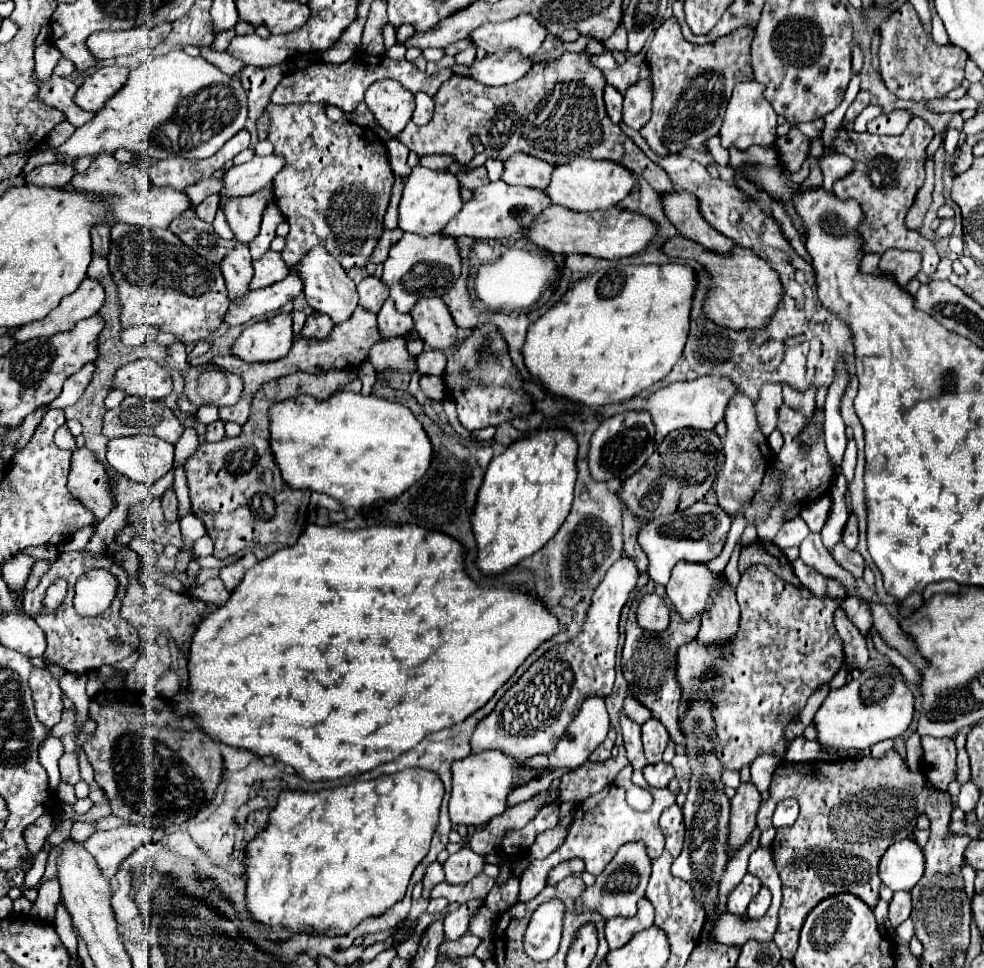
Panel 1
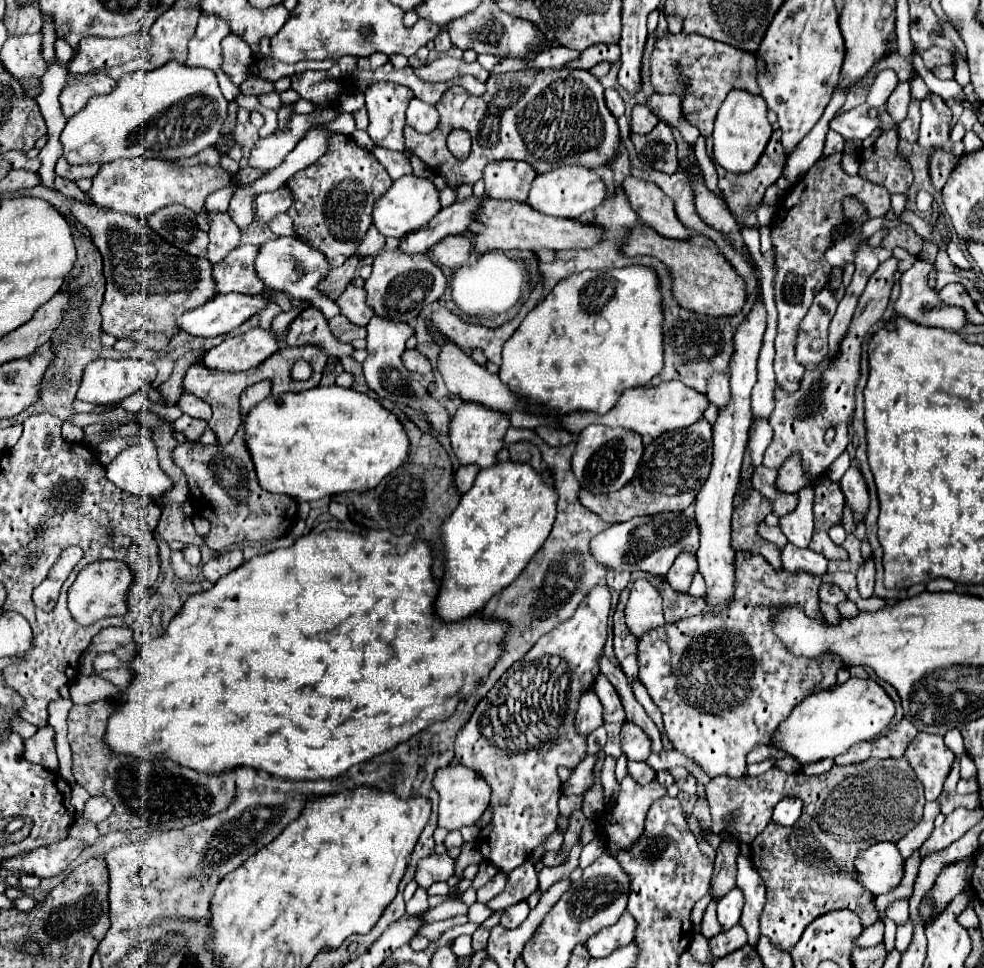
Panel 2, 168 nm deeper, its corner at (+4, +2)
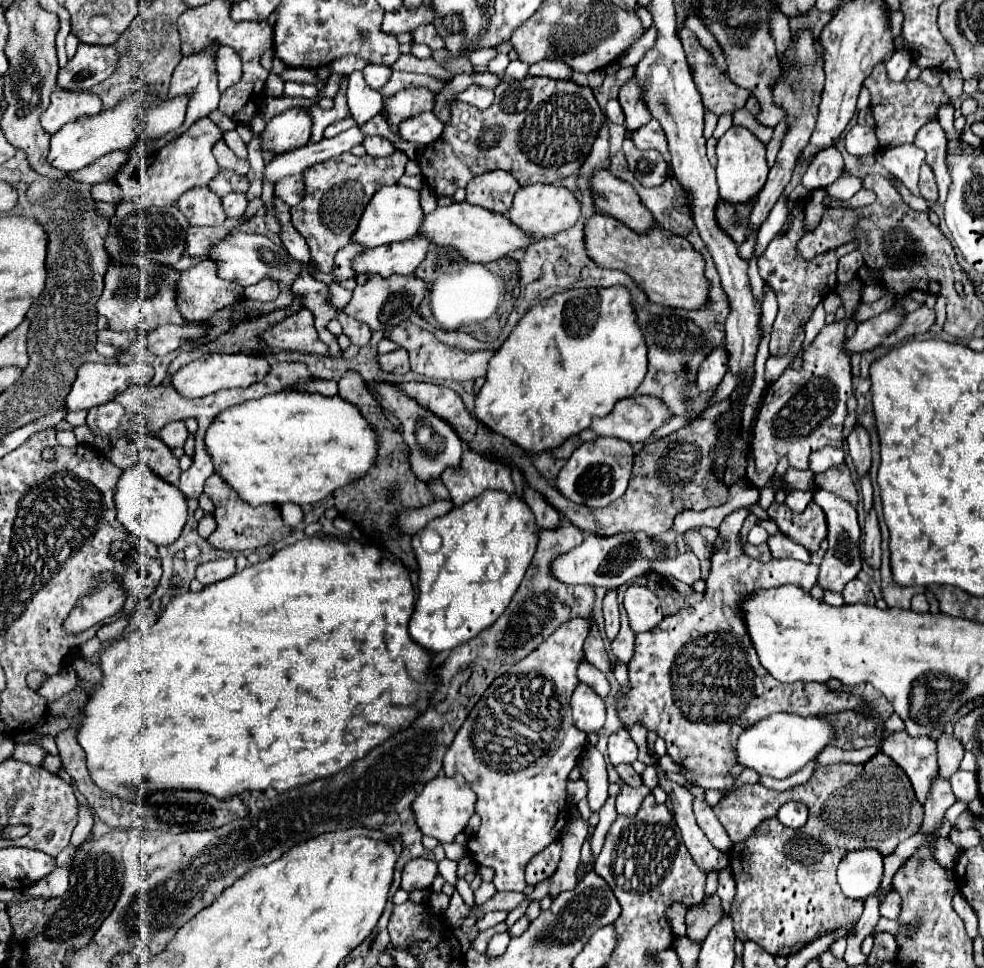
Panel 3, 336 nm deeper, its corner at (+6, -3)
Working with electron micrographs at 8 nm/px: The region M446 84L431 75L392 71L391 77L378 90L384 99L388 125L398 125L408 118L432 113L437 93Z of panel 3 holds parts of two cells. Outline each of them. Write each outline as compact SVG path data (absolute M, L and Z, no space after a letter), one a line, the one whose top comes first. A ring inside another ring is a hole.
M392 71L391 77L383 83L378 92L383 99L390 100L403 89L430 87L431 91L438 93L445 88L446 84L447 82L436 80L431 75Z
M430 87L400 90L390 100L384 99L388 125L398 125L408 118L418 117L423 113L432 113L436 104L436 91Z

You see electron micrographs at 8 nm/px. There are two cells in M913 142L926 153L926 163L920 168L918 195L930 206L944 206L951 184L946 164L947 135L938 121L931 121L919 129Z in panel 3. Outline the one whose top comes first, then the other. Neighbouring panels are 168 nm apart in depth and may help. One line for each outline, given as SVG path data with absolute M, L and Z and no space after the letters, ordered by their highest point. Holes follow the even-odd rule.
M931 121L919 129L913 142L926 153L926 163L931 167L932 174L935 175L938 188L936 204L944 206L951 184L946 164L947 135L938 121Z
M924 163L920 168L918 180L918 195L924 198L931 205L936 204L938 198L938 188L935 175L932 174L931 167Z

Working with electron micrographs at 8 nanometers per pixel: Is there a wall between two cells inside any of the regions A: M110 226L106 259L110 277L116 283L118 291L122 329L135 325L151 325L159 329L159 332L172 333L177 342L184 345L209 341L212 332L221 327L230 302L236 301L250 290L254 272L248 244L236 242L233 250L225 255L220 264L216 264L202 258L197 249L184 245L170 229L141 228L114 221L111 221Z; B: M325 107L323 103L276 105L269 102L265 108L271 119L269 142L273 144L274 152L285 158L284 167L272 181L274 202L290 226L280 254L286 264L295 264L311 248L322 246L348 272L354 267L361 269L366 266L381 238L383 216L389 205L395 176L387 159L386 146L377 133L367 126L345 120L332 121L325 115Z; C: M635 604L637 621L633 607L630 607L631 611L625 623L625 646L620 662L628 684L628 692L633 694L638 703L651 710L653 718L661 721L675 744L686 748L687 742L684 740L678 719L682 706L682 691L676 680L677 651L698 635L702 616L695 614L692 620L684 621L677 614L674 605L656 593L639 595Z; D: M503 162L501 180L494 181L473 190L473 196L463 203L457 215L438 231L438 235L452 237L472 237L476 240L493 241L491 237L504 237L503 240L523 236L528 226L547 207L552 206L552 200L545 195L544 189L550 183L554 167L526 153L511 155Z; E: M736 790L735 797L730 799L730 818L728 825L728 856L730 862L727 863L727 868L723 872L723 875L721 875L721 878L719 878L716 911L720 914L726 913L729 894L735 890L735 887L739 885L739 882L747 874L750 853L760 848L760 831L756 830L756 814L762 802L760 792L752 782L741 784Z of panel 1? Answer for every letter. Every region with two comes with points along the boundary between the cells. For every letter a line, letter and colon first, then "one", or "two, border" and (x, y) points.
A: two, border (220, 264), (219, 268), (230, 301)
B: one
C: two, border (669, 603), (669, 623), (664, 630), (658, 632), (646, 630), (637, 621)
D: two, border (501, 180), (508, 184), (543, 190)
E: two, border (756, 830), (744, 845), (730, 860)

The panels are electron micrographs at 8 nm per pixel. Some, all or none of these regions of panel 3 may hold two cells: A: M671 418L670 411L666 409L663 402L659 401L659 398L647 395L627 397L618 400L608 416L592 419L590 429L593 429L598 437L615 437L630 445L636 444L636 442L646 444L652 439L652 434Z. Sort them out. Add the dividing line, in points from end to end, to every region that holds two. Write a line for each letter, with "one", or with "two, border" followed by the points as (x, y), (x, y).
A: one

